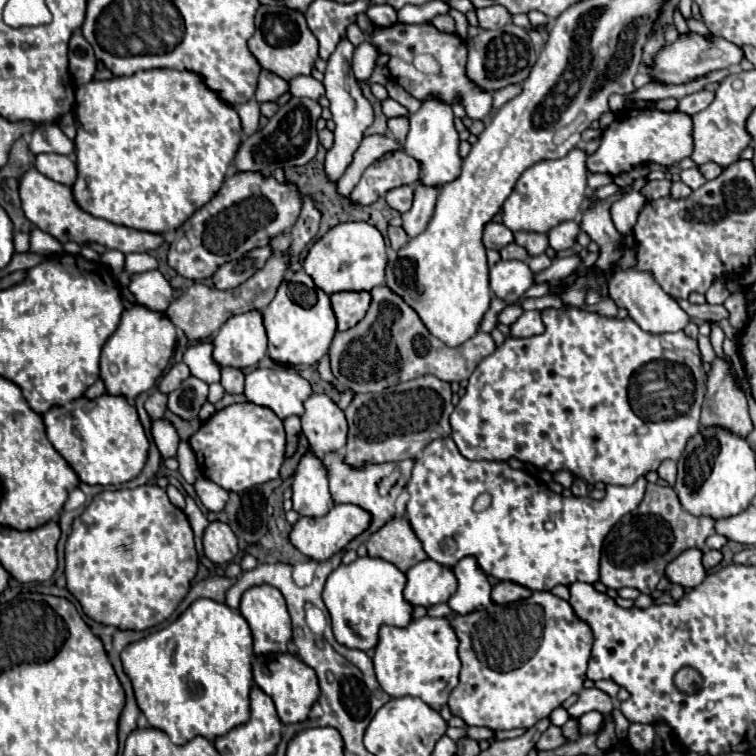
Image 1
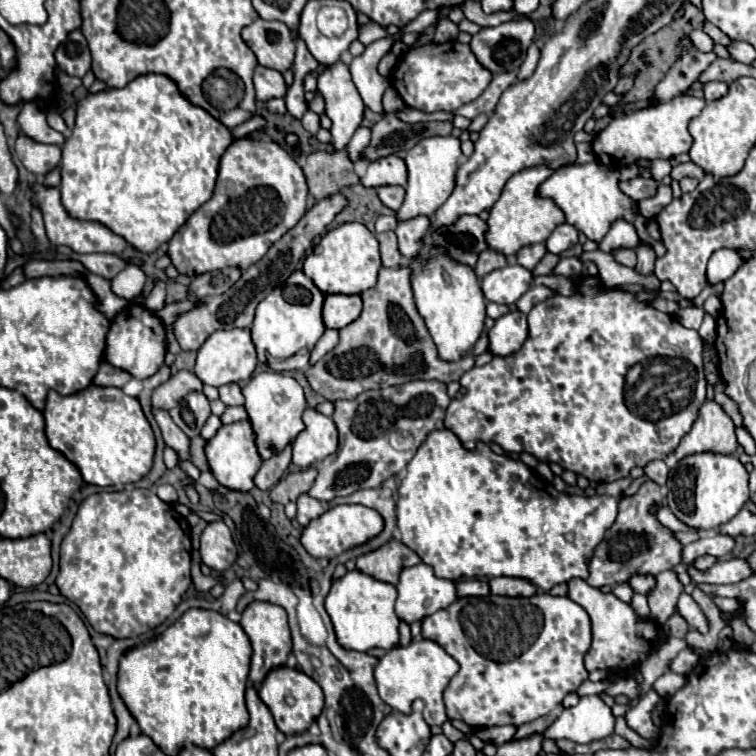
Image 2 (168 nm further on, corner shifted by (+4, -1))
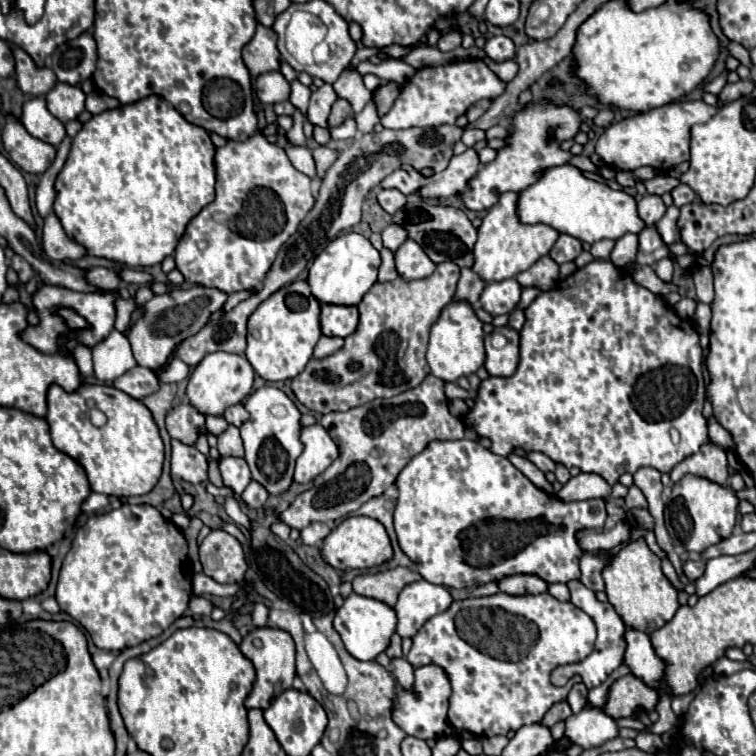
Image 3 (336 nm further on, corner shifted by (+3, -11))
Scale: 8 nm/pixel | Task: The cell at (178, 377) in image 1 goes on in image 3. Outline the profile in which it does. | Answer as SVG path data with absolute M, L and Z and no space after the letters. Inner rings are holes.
M189 403L177 405L167 413L167 431L173 439L195 447L199 431L205 427L205 415L197 413Z

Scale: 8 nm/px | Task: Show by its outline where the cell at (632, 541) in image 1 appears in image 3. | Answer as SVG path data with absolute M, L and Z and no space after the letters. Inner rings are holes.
M583 553L581 559L579 559L579 565L581 565L579 581L585 587L589 587L591 591L603 591L605 589L603 577L601 577L601 569L603 569L607 557L609 555L589 555L589 553Z

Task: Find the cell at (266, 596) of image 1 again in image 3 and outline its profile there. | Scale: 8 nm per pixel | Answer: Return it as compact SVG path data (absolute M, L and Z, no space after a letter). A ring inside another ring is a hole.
M263 627L263 629L253 629L243 643L239 645L241 653L253 663L255 671L257 671L257 679L253 685L253 691L249 693L245 707L247 709L267 709L269 703L285 689L291 687L293 679L295 679L295 643L291 639L291 635L283 629L277 627ZM253 639L261 639L261 647L253 645Z

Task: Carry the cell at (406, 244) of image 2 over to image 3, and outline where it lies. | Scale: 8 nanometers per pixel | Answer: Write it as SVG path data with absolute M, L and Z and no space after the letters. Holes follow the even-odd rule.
M407 239L395 253L395 265L405 281L425 279L435 271L435 263L431 263L425 251L411 239Z

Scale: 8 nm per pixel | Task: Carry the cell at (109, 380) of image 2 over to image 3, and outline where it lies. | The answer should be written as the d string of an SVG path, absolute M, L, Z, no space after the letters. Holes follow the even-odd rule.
M135 367L113 381L113 387L125 391L133 399L145 399L147 395L159 391L159 379L147 367Z

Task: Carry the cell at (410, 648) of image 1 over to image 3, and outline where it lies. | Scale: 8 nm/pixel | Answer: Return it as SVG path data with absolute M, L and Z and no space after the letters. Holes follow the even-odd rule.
M425 665L415 669L415 685L411 691L399 689L397 691L397 705L393 711L393 721L411 737L417 739L441 739L453 735L453 727L449 725L447 719L447 707L449 707L449 695L451 695L451 685L441 667L435 665Z

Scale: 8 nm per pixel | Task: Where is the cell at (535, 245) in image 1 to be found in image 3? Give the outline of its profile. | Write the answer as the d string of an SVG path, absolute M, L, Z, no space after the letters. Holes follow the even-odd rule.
M545 255L515 279L521 287L537 287L539 291L549 291L559 281L559 265L549 255Z

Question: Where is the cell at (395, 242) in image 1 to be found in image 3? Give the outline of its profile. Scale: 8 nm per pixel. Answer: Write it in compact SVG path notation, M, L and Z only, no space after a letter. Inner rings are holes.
M381 249L381 267L379 267L379 283L385 281L395 281L399 275L395 271L395 261L393 261L393 253L389 249Z

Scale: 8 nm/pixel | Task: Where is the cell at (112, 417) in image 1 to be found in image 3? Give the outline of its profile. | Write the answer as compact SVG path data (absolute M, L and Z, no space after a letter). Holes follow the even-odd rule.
M83 383L79 389L67 393L59 385L51 385L47 393L47 423L51 427L53 445L65 451L79 465L85 467L91 489L107 496L129 497L145 495L155 487L163 471L163 441L151 411L137 399L111 385ZM87 401L95 401L97 409L107 415L103 427L95 427L89 421Z

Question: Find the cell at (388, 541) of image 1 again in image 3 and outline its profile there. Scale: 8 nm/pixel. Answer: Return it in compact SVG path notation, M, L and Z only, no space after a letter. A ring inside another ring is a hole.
M397 567L391 571L381 571L381 573L365 573L357 575L353 579L353 593L377 599L389 607L395 605L399 591L409 585L419 581L421 575L417 571L411 571L407 567Z

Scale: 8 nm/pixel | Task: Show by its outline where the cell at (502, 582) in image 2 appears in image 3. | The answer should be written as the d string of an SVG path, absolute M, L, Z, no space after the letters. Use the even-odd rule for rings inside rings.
M509 575L507 579L499 581L499 591L511 595L525 595L525 593L537 595L537 593L545 593L547 587L549 585L537 575Z

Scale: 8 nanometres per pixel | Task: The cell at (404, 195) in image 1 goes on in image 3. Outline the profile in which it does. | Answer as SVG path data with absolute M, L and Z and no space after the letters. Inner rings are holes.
M377 189L377 201L389 215L393 215L405 205L407 197L399 189Z

